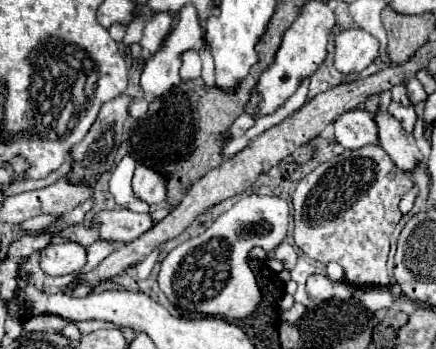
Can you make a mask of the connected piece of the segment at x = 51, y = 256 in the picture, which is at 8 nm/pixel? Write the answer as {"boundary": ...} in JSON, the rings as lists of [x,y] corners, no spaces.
{"boundary":[[[64,242],[56,246],[46,246],[42,250],[40,266],[50,276],[76,274],[86,264],[86,248],[78,242]]]}

